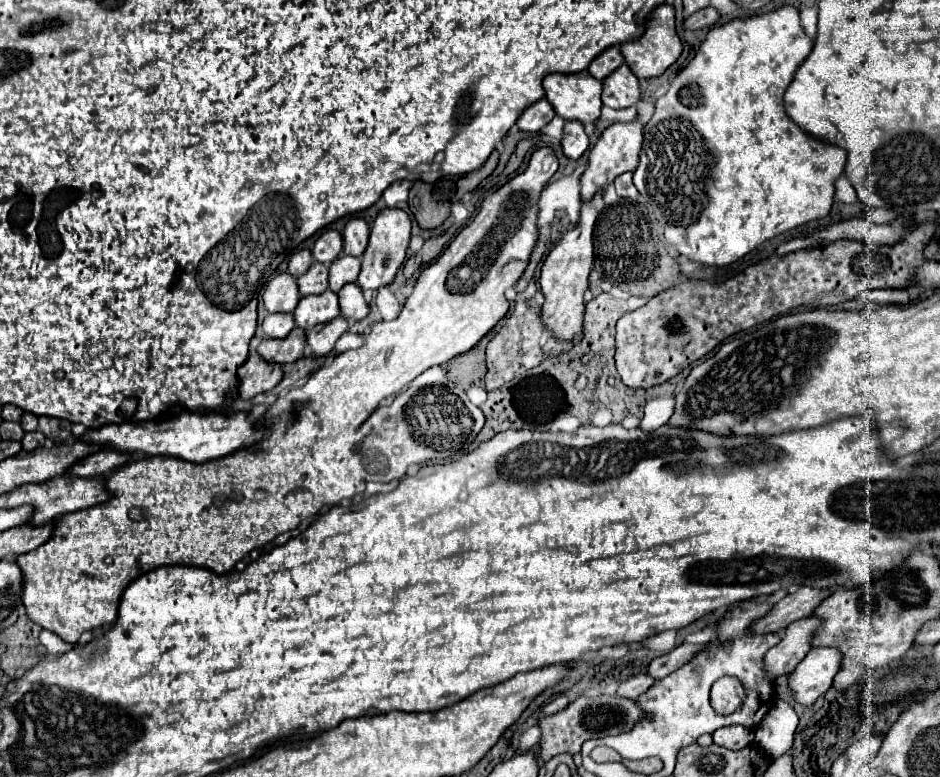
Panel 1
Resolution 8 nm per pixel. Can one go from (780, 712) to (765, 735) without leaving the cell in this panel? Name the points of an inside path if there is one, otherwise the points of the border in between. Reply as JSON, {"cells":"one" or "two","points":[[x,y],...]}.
{"cells":"one","points":[[772,742],[765,738]]}

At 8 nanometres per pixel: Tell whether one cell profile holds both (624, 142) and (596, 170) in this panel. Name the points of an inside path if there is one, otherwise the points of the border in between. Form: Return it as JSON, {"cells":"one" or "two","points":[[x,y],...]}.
{"cells":"one","points":[[604,164]]}

